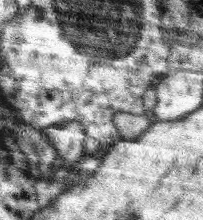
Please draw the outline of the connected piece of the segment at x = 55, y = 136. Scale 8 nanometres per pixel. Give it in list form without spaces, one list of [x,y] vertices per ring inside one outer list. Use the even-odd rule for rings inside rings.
[[[71,121],[62,126],[41,128],[47,134],[47,141],[57,150],[57,157],[69,163],[83,160],[85,127],[79,121]]]

